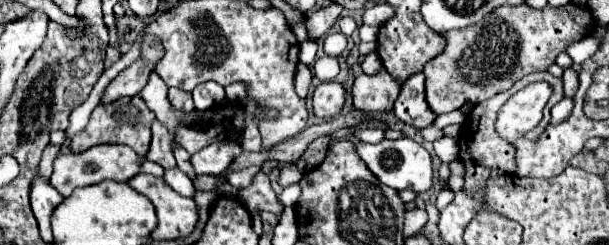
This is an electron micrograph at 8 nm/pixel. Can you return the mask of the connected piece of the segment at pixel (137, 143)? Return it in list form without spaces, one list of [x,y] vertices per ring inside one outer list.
[[[138,95],[136,97],[122,97],[122,99],[116,99],[108,105],[100,105],[92,111],[86,129],[72,139],[70,151],[82,153],[82,151],[88,151],[94,145],[122,143],[122,145],[132,147],[140,157],[146,157],[146,151],[150,147],[150,123],[154,119],[156,119],[156,115],[148,109],[144,99],[138,97]]]

